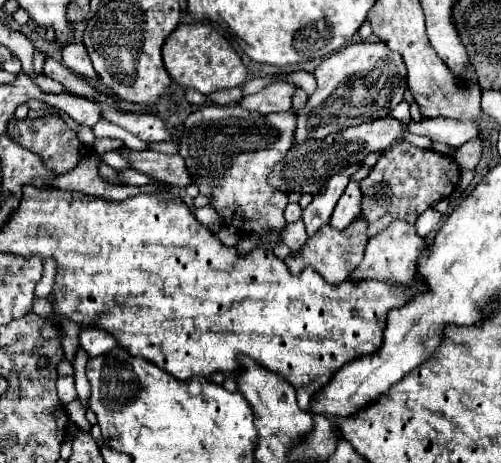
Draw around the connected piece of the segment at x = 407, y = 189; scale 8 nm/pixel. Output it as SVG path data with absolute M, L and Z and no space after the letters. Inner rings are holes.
M408 142L396 144L394 148L382 154L370 176L360 182L360 188L364 192L362 218L366 218L370 224L368 234L374 236L382 232L394 220L406 220L414 224L424 210L448 198L458 186L458 182L460 182L460 168L452 156L448 158L434 150L422 150ZM448 160L450 160L450 180L448 180Z

